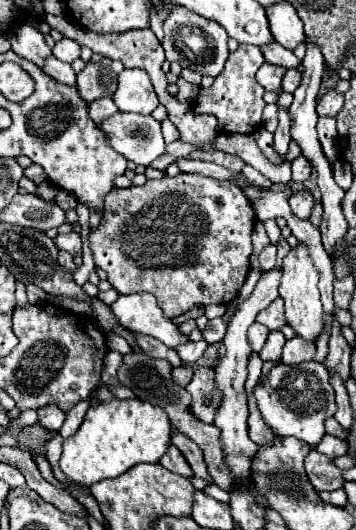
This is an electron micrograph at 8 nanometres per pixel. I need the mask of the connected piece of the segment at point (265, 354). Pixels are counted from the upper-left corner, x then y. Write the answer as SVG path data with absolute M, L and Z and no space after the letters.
M270 331L262 351L258 353L262 361L272 361L272 363L280 363L280 355L282 355L282 347L284 347L286 339L282 335L282 331Z

